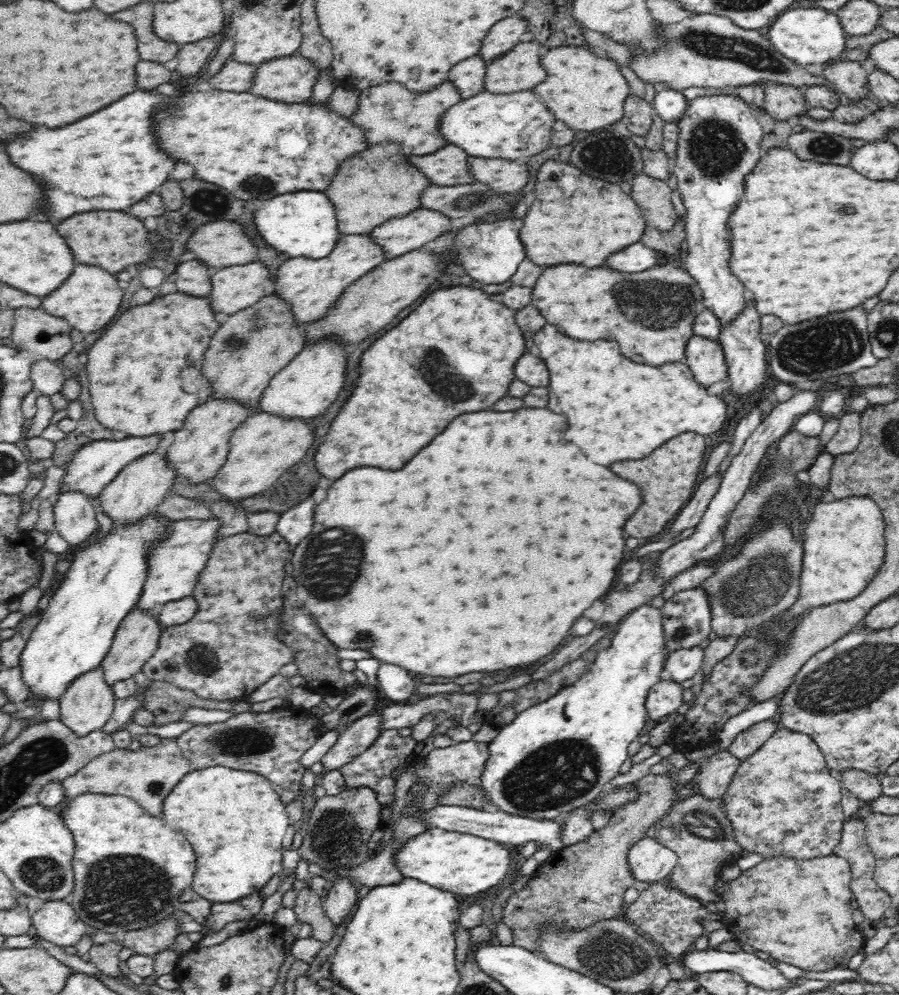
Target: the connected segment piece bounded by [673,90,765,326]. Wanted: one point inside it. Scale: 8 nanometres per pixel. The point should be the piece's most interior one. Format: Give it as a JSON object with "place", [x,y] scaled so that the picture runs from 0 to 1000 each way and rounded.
{"place":[801,139]}

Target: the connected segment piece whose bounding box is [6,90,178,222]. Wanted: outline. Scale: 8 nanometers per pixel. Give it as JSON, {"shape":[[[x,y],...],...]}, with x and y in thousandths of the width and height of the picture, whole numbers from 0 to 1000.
{"shape":[[[171,90],[165,92],[147,92],[138,96],[136,101],[118,107],[116,111],[109,111],[102,117],[91,119],[85,125],[71,127],[71,129],[49,129],[42,127],[33,135],[24,135],[16,141],[16,145],[7,145],[7,153],[11,155],[13,163],[22,167],[24,171],[38,175],[40,179],[49,181],[51,197],[56,201],[56,213],[51,215],[58,223],[71,221],[80,215],[100,213],[100,211],[138,211],[156,201],[160,201],[165,195],[169,195],[176,187],[180,187],[194,167],[198,165],[191,161],[185,153],[178,153],[174,145],[174,131],[169,117],[178,109],[196,109],[198,103],[194,103],[191,96],[184,96]]]}

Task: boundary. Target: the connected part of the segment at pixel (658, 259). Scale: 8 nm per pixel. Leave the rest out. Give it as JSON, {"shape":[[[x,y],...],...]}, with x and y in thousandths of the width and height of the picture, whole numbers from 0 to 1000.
{"shape":[[[713,243],[701,246],[696,251],[690,251],[676,259],[676,267],[683,271],[694,271],[699,274],[715,274],[726,267],[736,266],[737,255],[716,247]]]}

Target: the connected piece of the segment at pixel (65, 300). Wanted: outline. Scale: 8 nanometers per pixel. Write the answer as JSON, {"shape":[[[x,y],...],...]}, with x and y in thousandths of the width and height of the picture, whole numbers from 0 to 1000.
{"shape":[[[87,264],[80,277],[75,279],[61,292],[46,304],[49,313],[58,318],[73,321],[81,331],[92,335],[102,335],[118,330],[133,312],[138,290],[131,286],[131,280],[115,269]]]}

